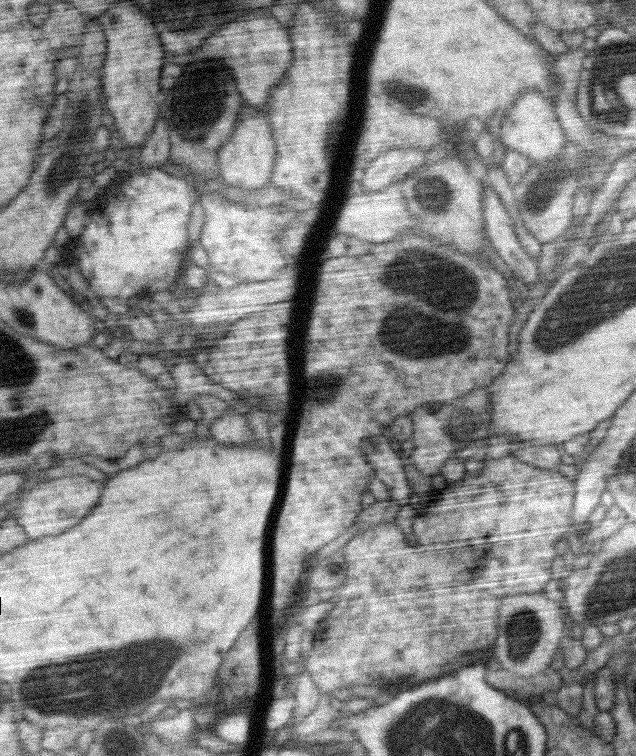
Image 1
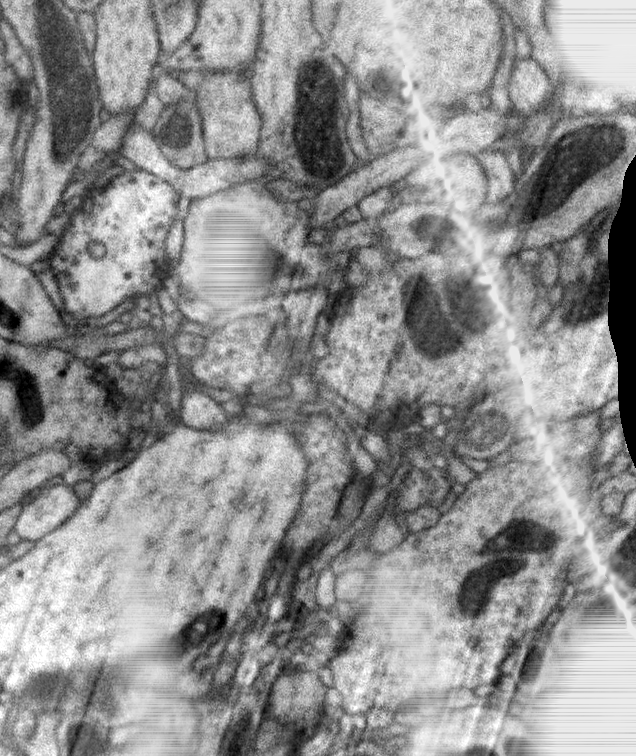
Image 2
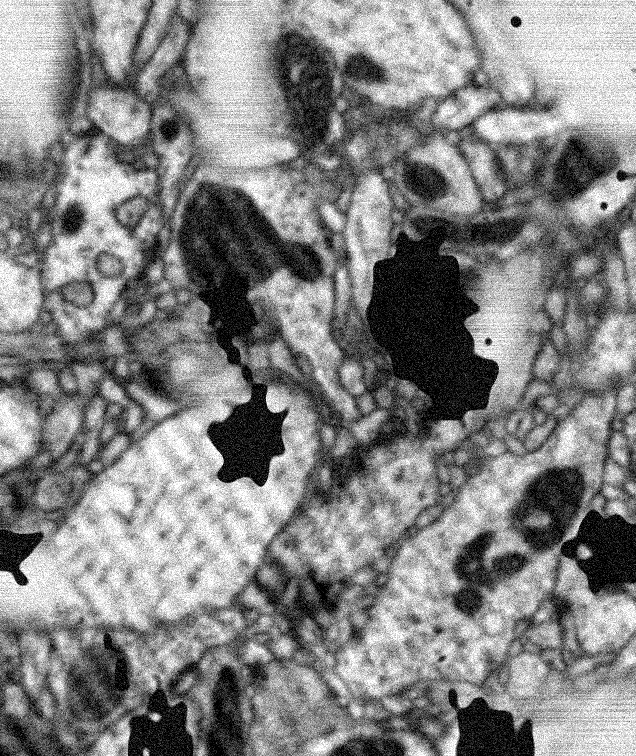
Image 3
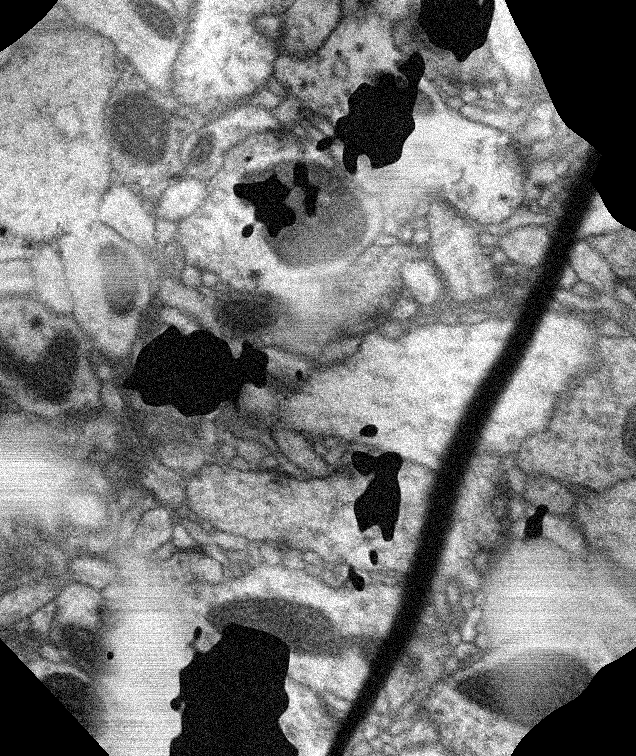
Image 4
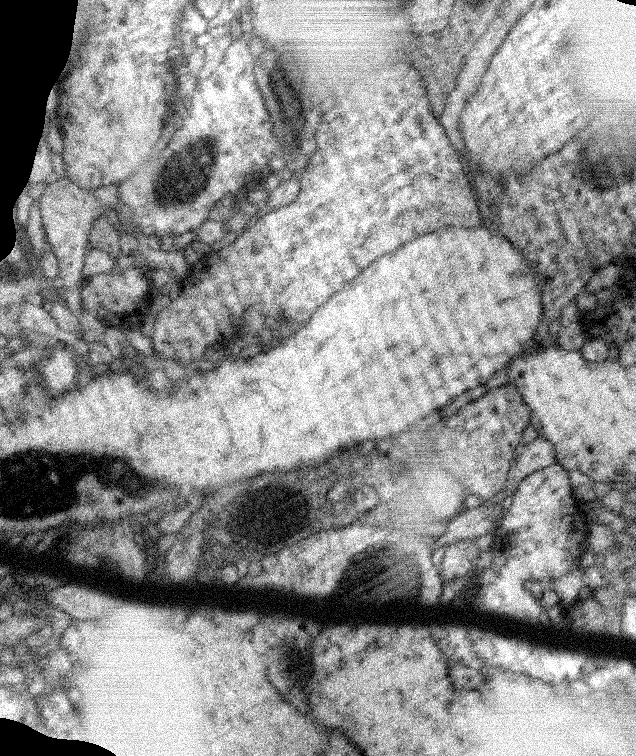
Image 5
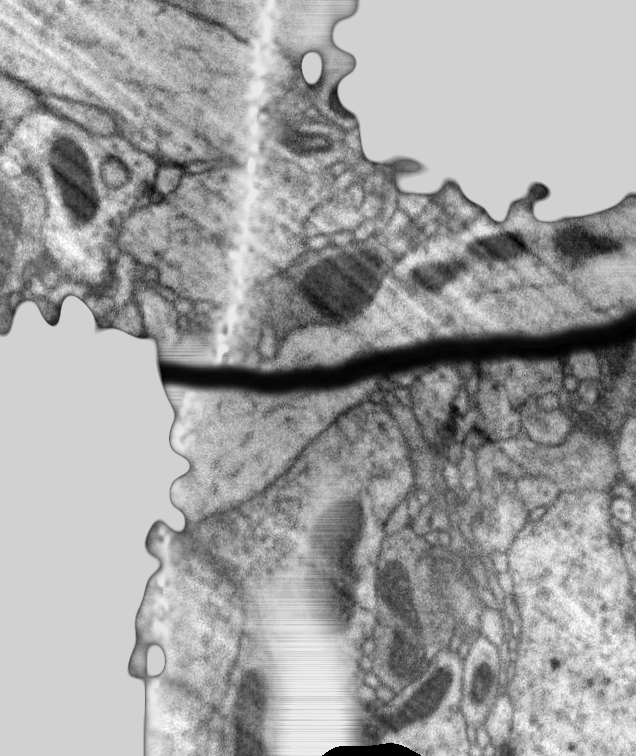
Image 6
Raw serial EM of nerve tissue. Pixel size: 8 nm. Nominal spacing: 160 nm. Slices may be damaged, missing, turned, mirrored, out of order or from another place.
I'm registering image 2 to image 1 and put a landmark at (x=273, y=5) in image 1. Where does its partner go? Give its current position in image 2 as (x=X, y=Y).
(x=261, y=11)

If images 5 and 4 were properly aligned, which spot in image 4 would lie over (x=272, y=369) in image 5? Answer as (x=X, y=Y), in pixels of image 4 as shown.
(x=313, y=433)

